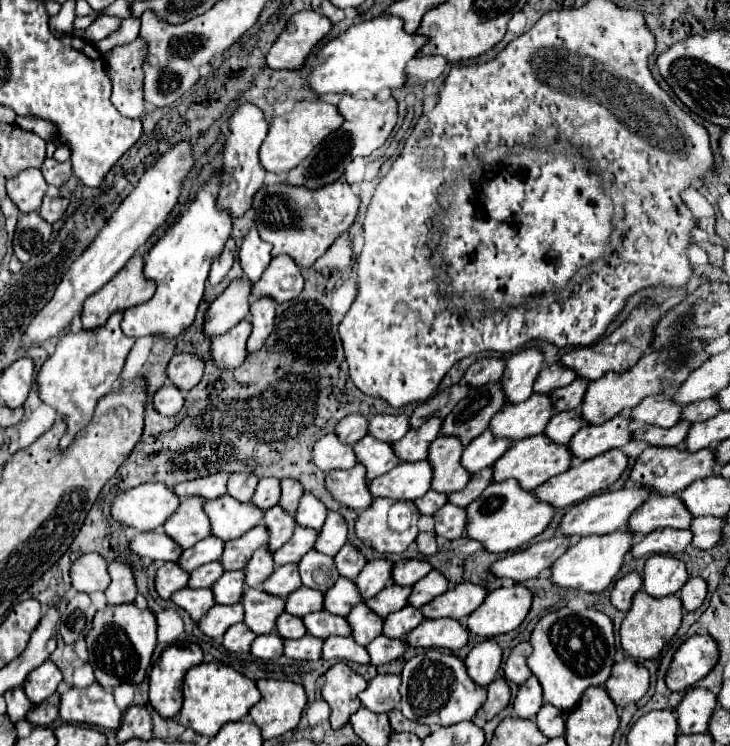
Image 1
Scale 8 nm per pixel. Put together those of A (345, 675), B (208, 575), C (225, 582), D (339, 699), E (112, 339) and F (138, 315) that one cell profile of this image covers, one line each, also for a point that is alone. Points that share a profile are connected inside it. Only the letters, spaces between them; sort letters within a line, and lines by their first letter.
A D
B
C
E
F

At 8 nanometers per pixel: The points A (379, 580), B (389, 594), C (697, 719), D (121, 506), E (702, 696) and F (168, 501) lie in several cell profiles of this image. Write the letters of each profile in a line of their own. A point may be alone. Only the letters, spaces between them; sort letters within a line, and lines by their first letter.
A
B
C E
D F

